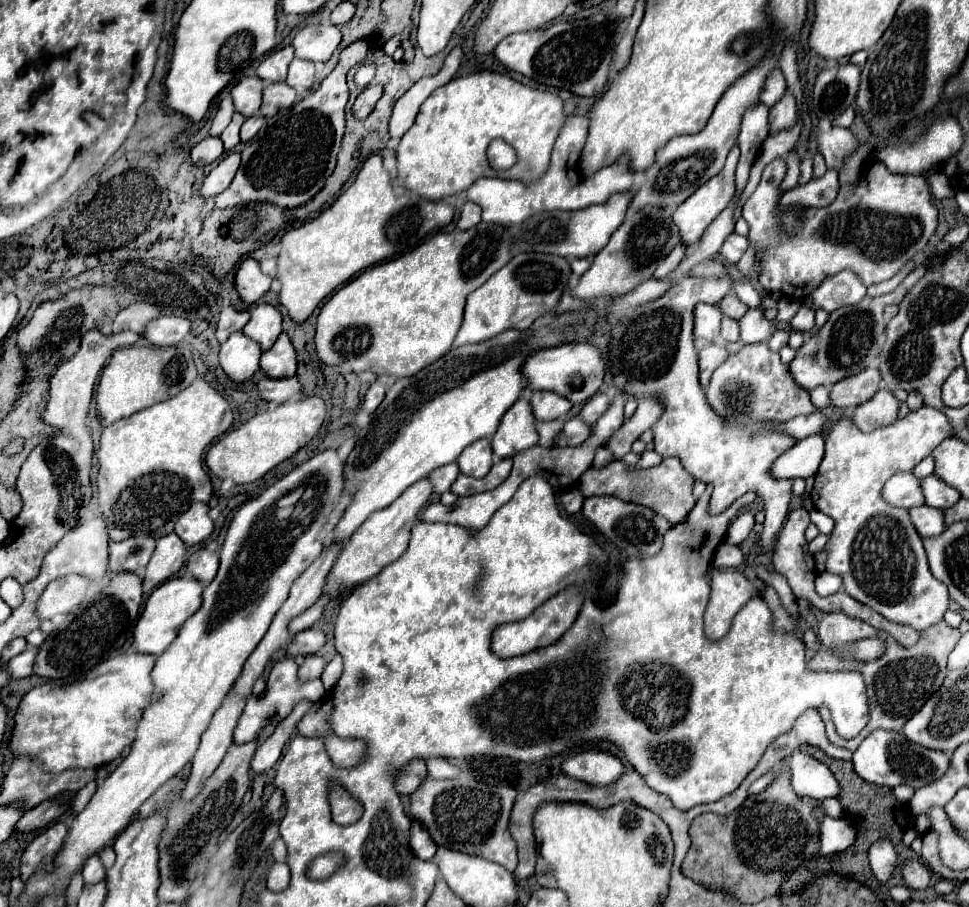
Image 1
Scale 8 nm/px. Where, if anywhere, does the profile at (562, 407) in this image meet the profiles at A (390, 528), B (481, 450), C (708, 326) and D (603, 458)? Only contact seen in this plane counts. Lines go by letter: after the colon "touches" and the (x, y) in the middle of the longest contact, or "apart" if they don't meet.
A: apart
B: apart
C: apart
D: apart

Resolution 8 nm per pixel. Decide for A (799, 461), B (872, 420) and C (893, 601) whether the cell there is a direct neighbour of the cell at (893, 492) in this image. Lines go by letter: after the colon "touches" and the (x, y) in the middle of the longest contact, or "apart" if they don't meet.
A: apart
B: apart
C: touches (889, 501)

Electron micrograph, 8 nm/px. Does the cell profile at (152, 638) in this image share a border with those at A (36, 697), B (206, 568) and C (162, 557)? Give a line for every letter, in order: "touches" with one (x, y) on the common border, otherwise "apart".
A: touches (143, 653)
B: touches (195, 579)
C: touches (163, 582)

